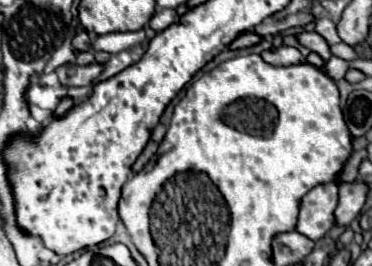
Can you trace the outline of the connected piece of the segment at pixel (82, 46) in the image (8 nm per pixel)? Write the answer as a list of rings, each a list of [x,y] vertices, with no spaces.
[[[86,30],[78,32],[78,34],[74,36],[72,44],[74,44],[74,48],[76,48],[78,52],[90,52],[90,50],[92,50],[92,44],[90,44],[90,38],[88,38],[88,32],[86,32]]]

